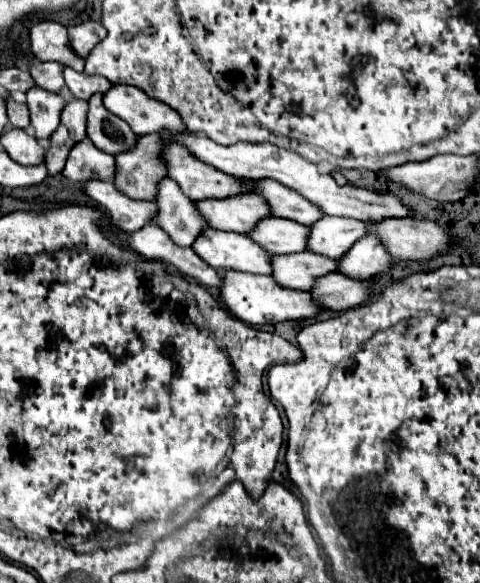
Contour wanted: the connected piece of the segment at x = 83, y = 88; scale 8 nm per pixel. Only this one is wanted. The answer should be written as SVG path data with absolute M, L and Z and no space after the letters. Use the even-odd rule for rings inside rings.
M64 67L64 81L66 81L66 87L72 91L72 95L78 99L84 99L84 101L88 101L90 95L94 95L94 93L108 91L112 85L106 77L78 73L68 67Z

